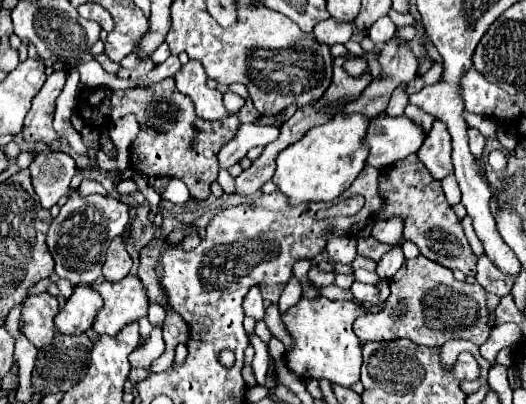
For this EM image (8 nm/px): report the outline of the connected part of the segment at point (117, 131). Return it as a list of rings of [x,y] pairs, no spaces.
[[[128,114],[124,118],[120,118],[118,122],[110,124],[108,136],[112,138],[112,142],[118,148],[118,158],[114,162],[108,160],[108,164],[106,162],[98,162],[100,168],[104,168],[104,170],[114,170],[114,168],[126,170],[130,166],[130,144],[140,132],[142,132],[142,124],[138,122],[136,114]]]

